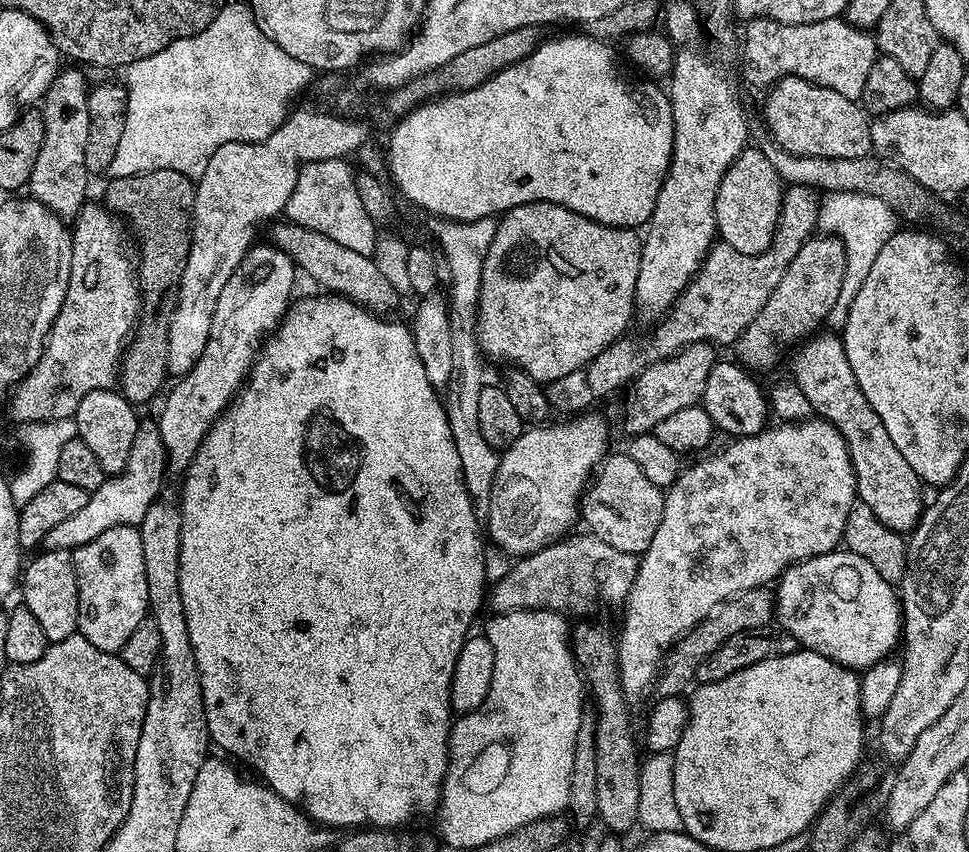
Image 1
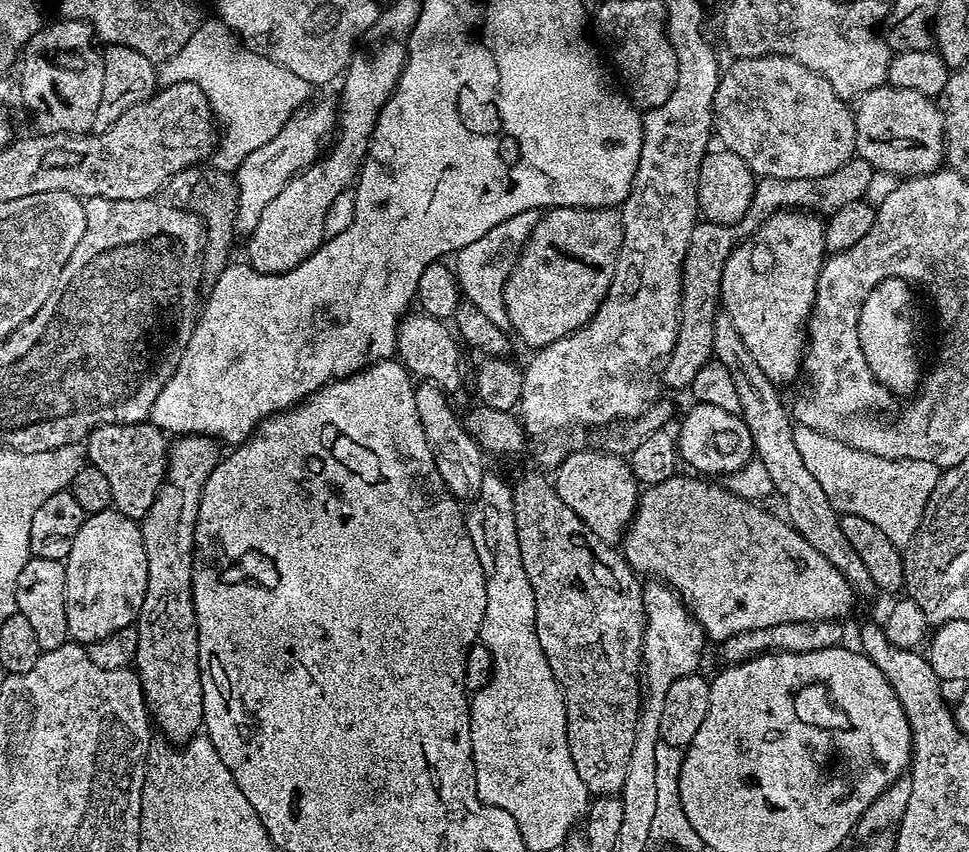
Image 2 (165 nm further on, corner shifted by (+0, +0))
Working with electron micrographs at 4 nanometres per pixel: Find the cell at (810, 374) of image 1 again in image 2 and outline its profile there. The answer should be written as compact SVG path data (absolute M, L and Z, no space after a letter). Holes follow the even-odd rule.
M785 209L776 212L761 224L753 235L752 246L741 243L733 248L720 283L721 305L736 331L746 342L746 350L758 362L762 374L777 386L785 386L802 372L802 357L806 352L806 325L816 301L816 287L826 259L825 221L808 210Z

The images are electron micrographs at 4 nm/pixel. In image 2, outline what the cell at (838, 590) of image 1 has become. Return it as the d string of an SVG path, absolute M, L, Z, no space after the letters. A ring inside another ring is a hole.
M677 474L670 477L666 482L653 484L641 491L640 501L636 503L636 513L628 526L628 531L624 534L622 555L636 573L645 574L644 572L652 571L656 575L653 577L659 578L667 587L675 590L681 600L688 605L688 611L696 617L696 623L703 628L704 635L709 641L716 640L715 642L722 642L739 632L762 630L770 626L778 626L782 622L806 622L807 620L813 622L817 620L839 621L841 618L844 618L840 616L846 615L851 610L852 596L854 597L854 589L851 582L837 568L830 566L830 562L826 562L826 558L822 558L822 554L818 554L818 550L814 550L814 546L810 546L810 542L806 542L806 538L802 538L802 534L794 531L787 519L780 517L779 520L778 517L771 516L766 509L760 508L764 506L735 496L735 494L721 487L719 483L709 482L707 479L697 478L692 474L687 475Z

